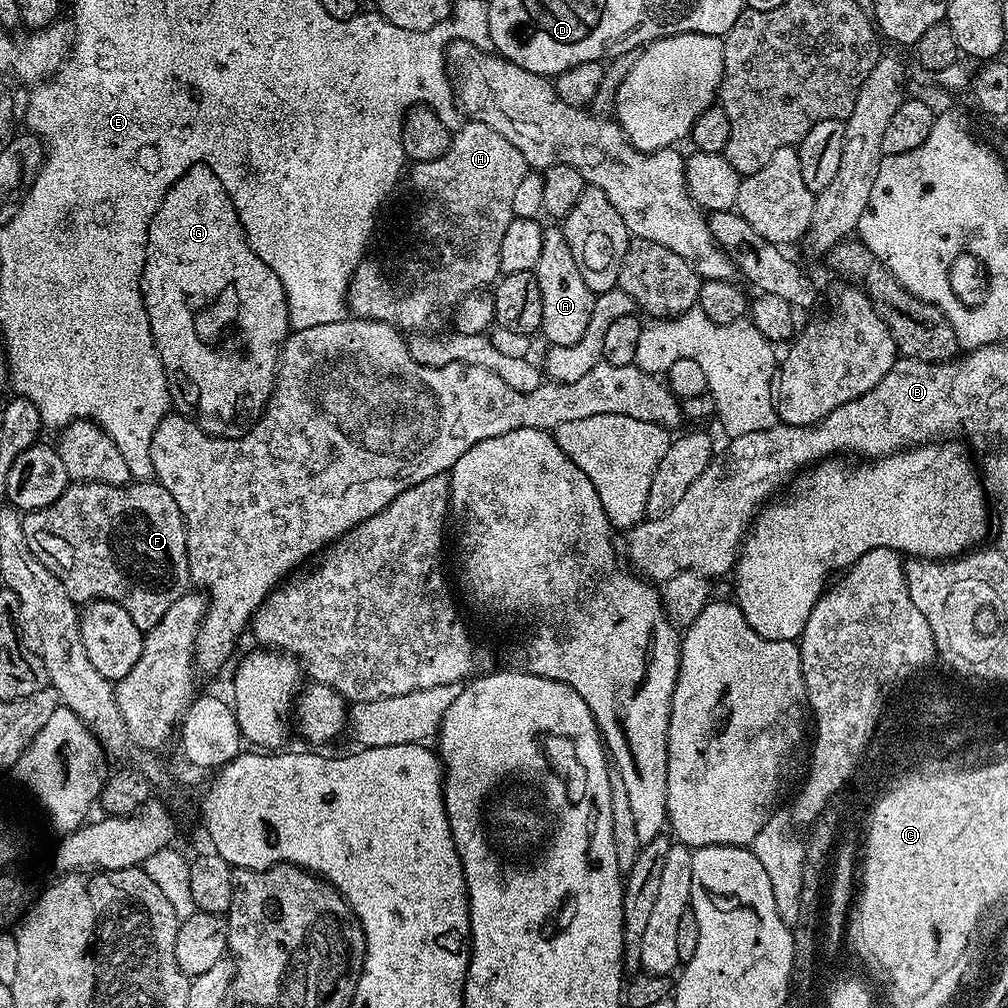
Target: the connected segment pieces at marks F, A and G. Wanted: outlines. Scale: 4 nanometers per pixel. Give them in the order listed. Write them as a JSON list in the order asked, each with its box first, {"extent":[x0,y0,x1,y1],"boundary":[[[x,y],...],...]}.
[{"extent":[23,478,192,630],"boundary":[[[149,478],[118,486],[110,486],[102,482],[86,482],[85,484],[72,482],[62,494],[62,498],[58,498],[58,502],[33,512],[23,513],[23,518],[26,542],[30,542],[30,550],[34,550],[34,554],[42,562],[42,566],[51,570],[60,579],[62,586],[66,586],[70,598],[76,601],[77,605],[84,606],[94,600],[113,600],[129,612],[140,629],[147,630],[158,626],[162,622],[166,610],[170,610],[170,606],[174,606],[174,602],[181,600],[185,592],[189,591],[192,575],[188,565],[188,527],[184,525],[184,515],[182,510],[178,510],[178,502],[174,502],[170,490],[166,490],[155,479]]]},{"extent":[534,227,597,348],"boundary":[[[545,227],[542,258],[538,258],[534,271],[538,288],[542,290],[542,336],[549,340],[547,343],[553,348],[574,346],[574,342],[578,342],[578,338],[586,334],[597,293],[586,286],[582,270],[578,270],[578,262],[574,262],[574,254],[564,237],[563,227]]]},{"extent":[140,164,290,424],"boundary":[[[195,164],[178,178],[170,186],[170,190],[162,198],[158,210],[148,227],[148,249],[146,250],[146,262],[144,263],[144,273],[140,279],[140,293],[144,296],[144,305],[148,311],[148,321],[152,337],[156,343],[158,354],[162,358],[164,373],[168,375],[168,383],[192,408],[197,408],[204,416],[209,416],[212,420],[221,420],[224,424],[232,424],[235,420],[248,420],[259,417],[260,413],[268,407],[268,399],[272,396],[272,389],[276,386],[276,369],[280,363],[280,349],[284,347],[285,341],[290,335],[290,325],[288,323],[288,299],[286,290],[282,282],[278,282],[278,274],[250,250],[250,242],[244,233],[244,227],[240,221],[238,210],[226,194],[226,186],[210,170],[208,164]]]}]

